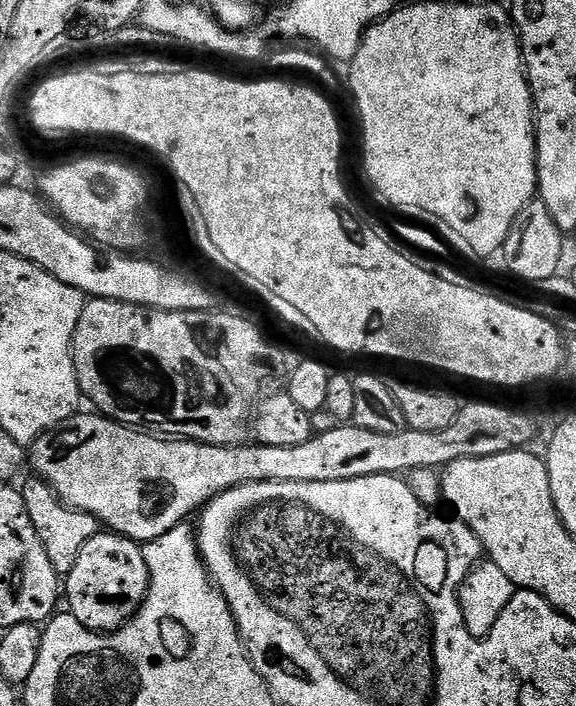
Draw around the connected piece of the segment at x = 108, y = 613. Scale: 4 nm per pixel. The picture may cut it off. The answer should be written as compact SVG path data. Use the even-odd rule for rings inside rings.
M102 530L78 554L74 570L63 581L67 611L92 632L117 632L136 616L148 593L148 567L144 549L135 540Z

